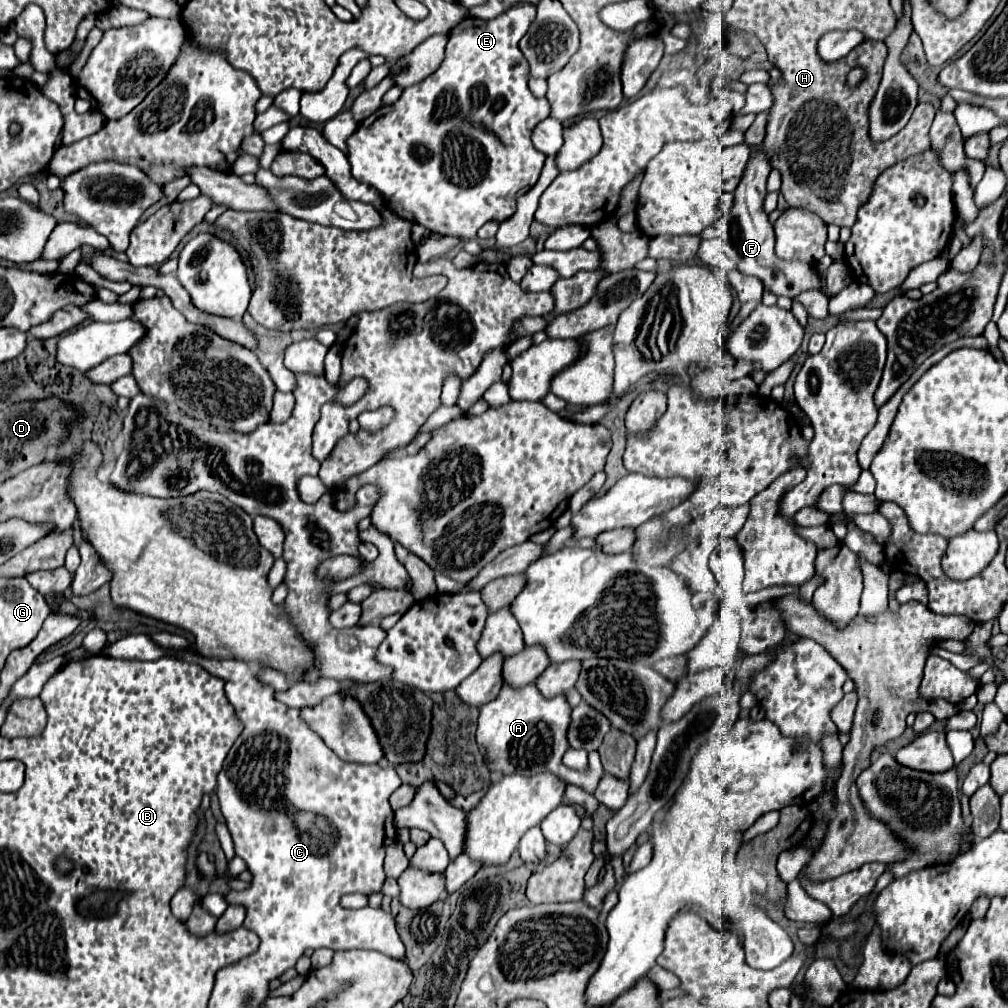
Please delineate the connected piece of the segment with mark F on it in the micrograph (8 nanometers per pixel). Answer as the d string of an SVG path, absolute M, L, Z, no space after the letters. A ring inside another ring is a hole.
M757 150L755 156L749 160L749 164L747 164L747 168L745 168L745 174L743 174L743 180L739 182L739 186L737 186L737 190L735 190L733 208L731 208L727 214L723 214L721 220L719 220L723 252L737 264L737 270L739 270L739 272L761 278L761 282L765 284L765 290L771 292L771 294L775 294L775 296L793 298L793 296L799 296L801 292L807 292L807 290L819 290L819 292L823 292L825 296L831 296L831 294L827 294L827 290L823 290L821 272L819 272L815 266L811 266L811 264L807 264L807 262L781 260L781 258L775 256L775 250L773 250L773 224L769 222L769 214L763 210L763 198L765 198L765 194L767 194L765 182L767 182L769 172L771 172L769 160L765 158L765 154L761 154L761 150Z

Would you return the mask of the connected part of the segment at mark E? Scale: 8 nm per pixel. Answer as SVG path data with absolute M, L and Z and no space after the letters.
M515 4L493 20L469 16L455 26L449 34L447 58L439 70L423 82L405 88L395 104L381 106L347 138L347 160L353 178L377 188L385 206L399 218L443 236L459 234L461 238L475 238L485 222L511 218L517 198L539 180L545 154L535 150L531 134L551 114L547 98L535 98L527 86L529 64L519 49L519 41L533 18L533 4Z

